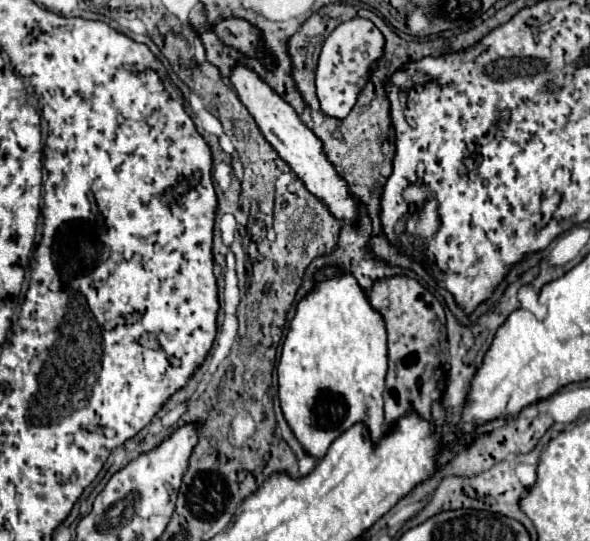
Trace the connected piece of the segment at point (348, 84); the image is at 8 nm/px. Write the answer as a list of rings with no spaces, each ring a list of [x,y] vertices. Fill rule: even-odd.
[[[353,18],[339,24],[323,42],[321,60],[317,68],[317,98],[321,102],[321,110],[333,118],[345,118],[349,108],[355,106],[359,94],[369,82],[371,70],[375,68],[375,58],[383,54],[385,38],[381,30],[365,18]]]

